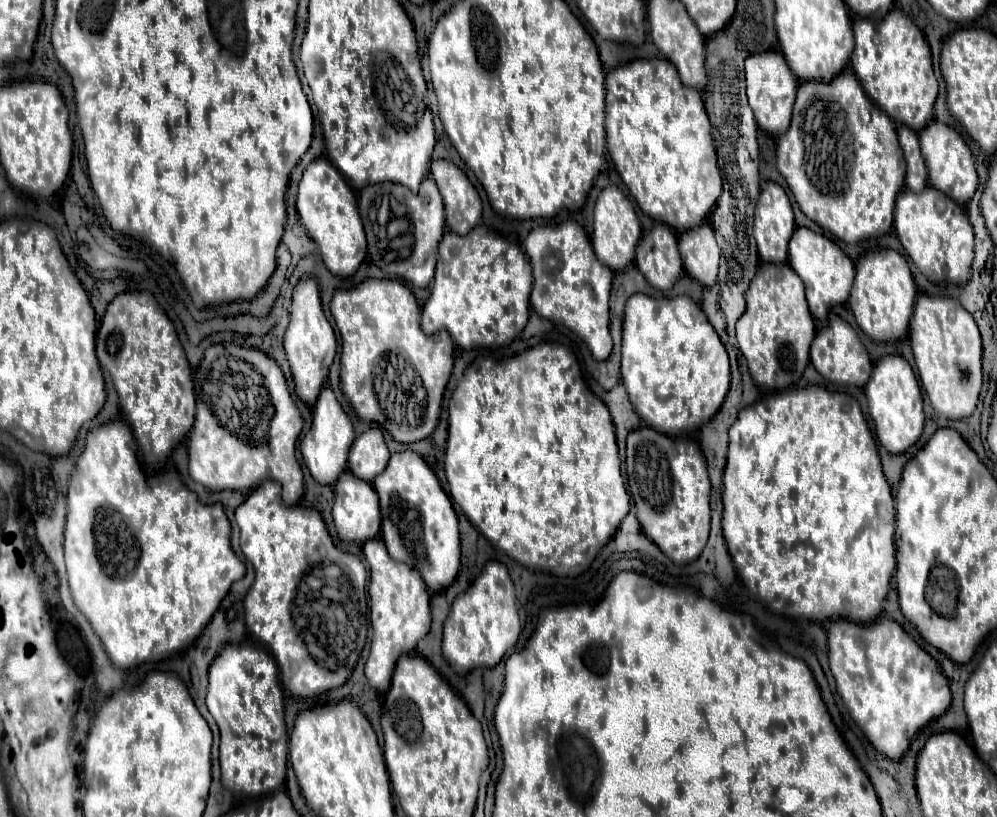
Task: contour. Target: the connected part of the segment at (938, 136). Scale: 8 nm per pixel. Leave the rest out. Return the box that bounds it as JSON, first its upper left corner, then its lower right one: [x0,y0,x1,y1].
[919,122,977,204]

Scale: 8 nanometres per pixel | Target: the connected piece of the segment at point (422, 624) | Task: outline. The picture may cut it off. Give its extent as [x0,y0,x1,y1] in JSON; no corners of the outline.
[363,538,431,692]

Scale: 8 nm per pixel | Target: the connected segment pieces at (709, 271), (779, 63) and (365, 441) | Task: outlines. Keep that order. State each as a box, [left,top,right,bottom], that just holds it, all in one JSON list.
[[679,222,719,286],[745,50,799,136],[349,428,391,482]]

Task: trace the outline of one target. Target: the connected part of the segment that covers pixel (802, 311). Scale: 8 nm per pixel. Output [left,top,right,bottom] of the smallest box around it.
[735,264,815,390]

